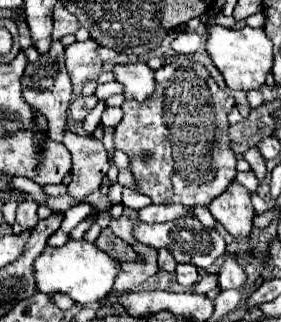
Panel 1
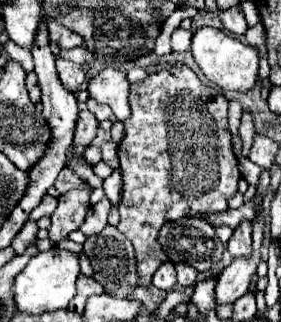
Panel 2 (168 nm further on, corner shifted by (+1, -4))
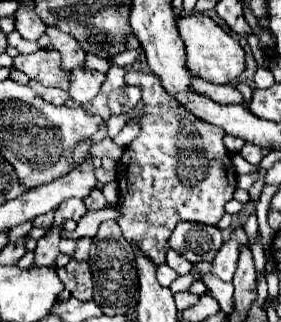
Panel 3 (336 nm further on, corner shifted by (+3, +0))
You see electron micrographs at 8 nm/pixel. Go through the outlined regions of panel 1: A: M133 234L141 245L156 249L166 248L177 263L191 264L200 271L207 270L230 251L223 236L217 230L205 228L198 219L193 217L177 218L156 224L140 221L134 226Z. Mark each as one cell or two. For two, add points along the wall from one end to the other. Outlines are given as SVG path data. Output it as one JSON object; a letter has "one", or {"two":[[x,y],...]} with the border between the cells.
{"A":"one"}

